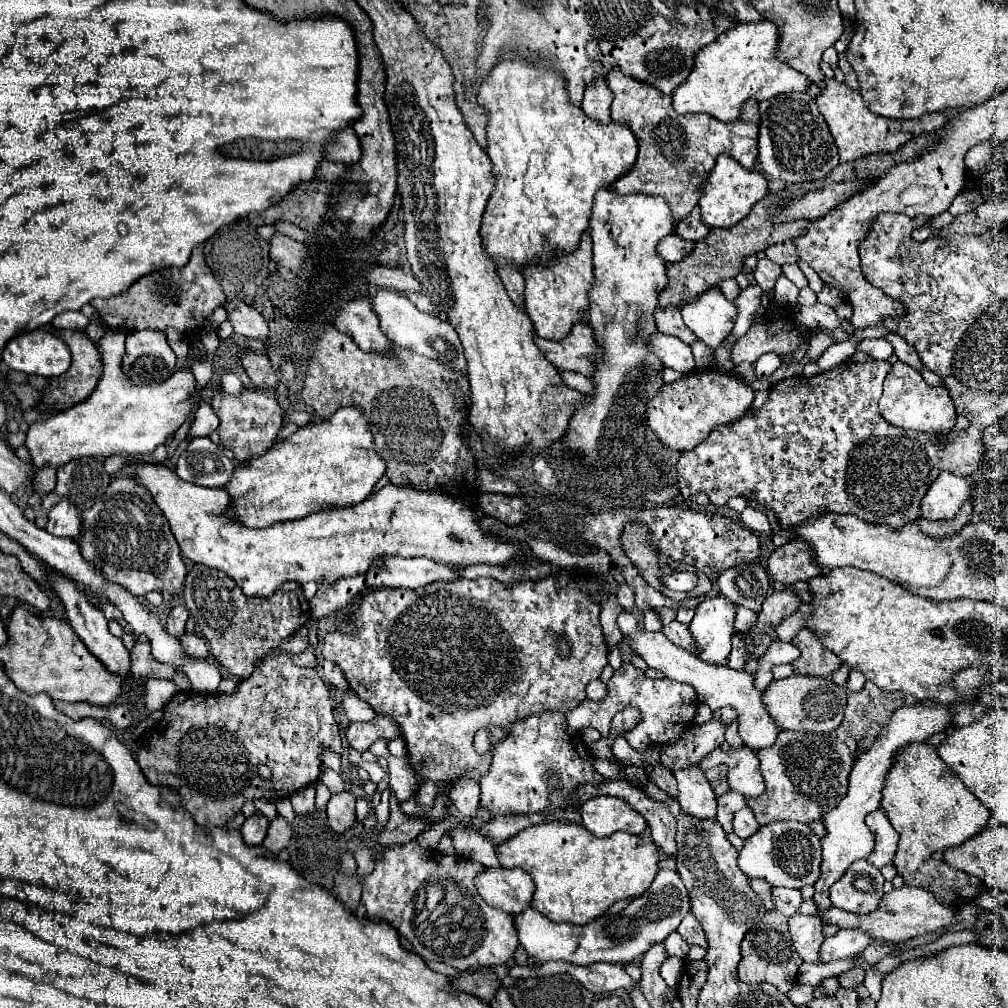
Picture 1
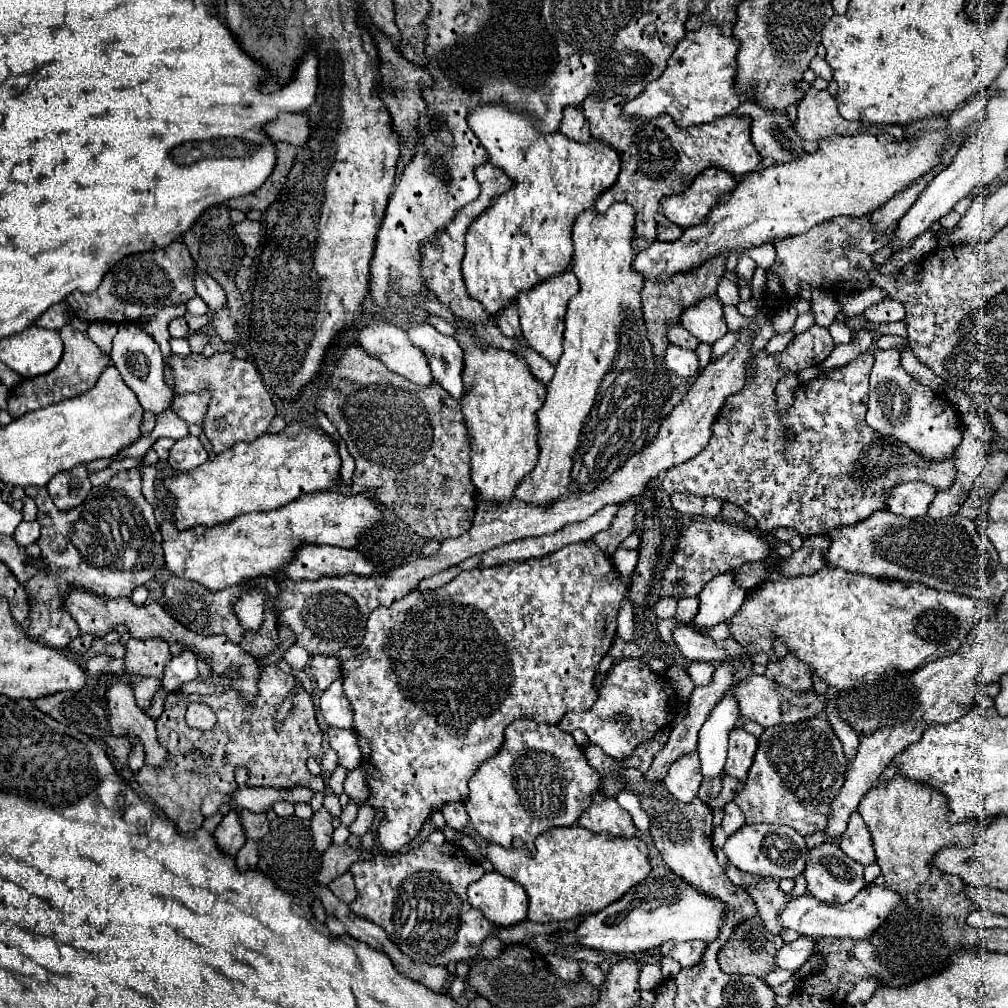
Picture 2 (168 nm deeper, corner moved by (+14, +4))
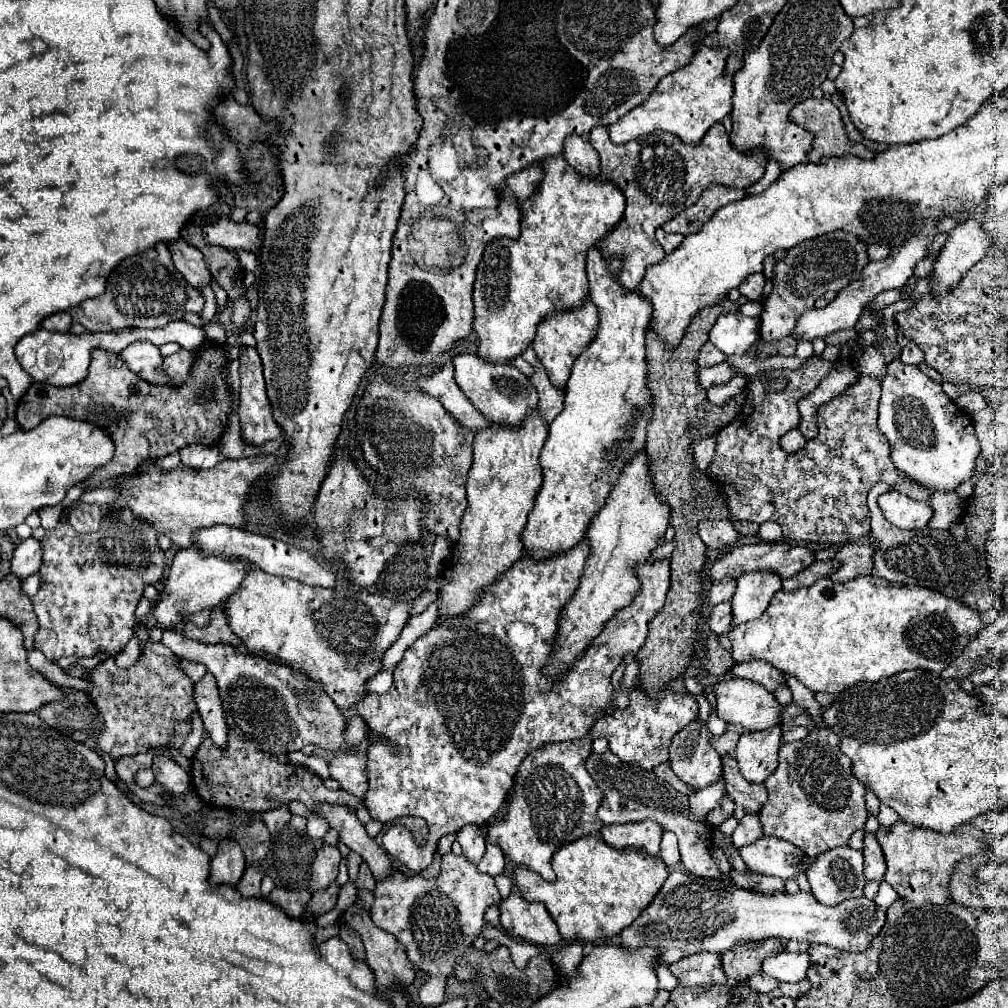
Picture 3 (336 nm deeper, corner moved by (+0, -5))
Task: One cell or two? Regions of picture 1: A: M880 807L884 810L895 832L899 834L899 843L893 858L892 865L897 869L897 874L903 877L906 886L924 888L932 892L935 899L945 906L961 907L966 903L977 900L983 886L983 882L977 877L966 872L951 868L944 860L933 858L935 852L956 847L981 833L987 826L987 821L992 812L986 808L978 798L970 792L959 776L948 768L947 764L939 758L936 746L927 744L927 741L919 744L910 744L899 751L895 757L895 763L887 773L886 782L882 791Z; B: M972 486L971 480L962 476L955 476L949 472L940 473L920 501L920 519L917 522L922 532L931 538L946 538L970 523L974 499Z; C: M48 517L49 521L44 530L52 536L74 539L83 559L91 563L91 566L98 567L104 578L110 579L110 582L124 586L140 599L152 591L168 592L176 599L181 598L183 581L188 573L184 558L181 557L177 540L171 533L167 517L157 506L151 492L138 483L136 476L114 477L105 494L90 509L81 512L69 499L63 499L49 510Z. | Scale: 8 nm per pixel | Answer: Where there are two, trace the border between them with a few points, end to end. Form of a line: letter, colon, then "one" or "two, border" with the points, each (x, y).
A: one
B: two, border (971, 492), (969, 498), (951, 518), (920, 518)
C: two, border (81, 512), (79, 517), (80, 531), (73, 538)

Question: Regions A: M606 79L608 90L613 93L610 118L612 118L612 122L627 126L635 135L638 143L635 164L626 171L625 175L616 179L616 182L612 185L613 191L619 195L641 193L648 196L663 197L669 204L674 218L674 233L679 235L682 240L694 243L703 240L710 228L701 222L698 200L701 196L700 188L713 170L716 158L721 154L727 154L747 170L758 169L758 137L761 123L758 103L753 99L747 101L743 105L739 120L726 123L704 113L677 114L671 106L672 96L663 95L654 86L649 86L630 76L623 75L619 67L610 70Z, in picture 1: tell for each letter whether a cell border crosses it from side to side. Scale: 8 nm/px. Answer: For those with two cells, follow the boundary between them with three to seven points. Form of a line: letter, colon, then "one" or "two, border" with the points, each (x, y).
A: two, border (697, 207), (686, 216), (675, 226)

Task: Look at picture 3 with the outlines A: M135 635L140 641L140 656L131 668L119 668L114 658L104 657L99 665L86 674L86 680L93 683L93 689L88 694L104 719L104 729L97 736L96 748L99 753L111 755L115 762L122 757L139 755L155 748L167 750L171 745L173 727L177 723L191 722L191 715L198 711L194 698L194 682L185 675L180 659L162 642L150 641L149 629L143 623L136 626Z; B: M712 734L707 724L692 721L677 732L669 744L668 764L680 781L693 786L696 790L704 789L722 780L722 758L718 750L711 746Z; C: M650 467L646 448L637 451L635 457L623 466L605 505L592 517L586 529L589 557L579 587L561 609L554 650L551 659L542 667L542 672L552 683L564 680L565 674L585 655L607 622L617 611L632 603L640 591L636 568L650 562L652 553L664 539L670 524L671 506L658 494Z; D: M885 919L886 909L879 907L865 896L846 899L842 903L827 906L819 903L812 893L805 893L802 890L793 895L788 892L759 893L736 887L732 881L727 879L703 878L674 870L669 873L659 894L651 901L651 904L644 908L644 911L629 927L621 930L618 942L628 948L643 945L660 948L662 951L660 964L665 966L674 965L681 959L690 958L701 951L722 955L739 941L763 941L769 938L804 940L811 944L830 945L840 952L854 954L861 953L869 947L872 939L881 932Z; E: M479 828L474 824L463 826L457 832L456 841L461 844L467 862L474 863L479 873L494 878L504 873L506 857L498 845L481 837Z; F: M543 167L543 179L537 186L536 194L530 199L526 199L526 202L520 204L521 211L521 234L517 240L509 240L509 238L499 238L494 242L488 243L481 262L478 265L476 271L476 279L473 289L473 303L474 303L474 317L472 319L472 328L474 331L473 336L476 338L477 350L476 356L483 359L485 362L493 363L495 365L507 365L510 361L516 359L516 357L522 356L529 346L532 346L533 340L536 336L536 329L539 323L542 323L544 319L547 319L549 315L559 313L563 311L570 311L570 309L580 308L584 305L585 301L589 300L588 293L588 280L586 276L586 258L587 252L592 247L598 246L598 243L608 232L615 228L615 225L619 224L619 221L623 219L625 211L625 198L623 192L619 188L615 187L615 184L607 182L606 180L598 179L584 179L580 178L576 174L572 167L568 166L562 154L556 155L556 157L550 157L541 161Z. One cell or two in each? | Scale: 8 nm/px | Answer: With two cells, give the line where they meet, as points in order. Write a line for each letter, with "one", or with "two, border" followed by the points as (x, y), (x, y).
A: one
B: one
C: one
D: one
E: two, border (485, 839), (484, 852), (475, 865)
F: one

